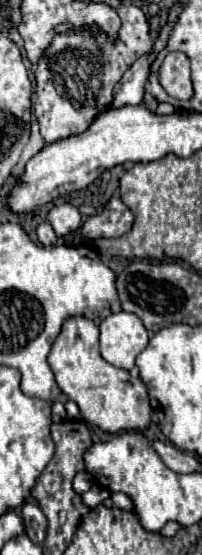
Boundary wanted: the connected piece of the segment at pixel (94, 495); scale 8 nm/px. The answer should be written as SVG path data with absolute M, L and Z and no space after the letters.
M93 485L93 487L91 487L87 493L83 493L81 497L83 497L83 503L85 503L85 505L97 507L97 505L101 505L103 501L107 501L107 499L111 497L111 491L103 489L101 485Z

